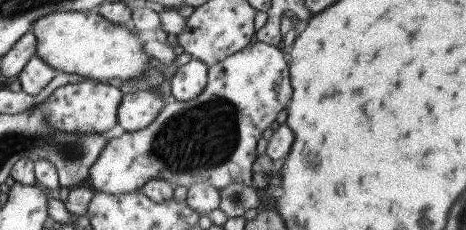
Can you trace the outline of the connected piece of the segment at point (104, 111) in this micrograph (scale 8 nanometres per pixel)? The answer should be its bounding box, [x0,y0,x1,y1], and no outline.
[43,79,124,134]

